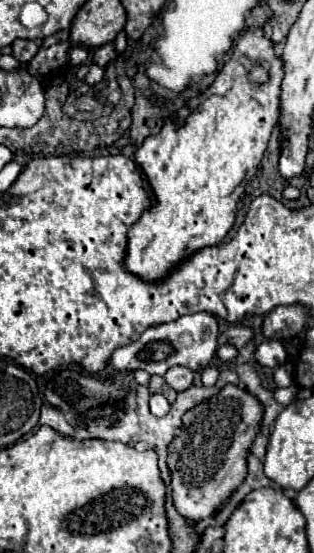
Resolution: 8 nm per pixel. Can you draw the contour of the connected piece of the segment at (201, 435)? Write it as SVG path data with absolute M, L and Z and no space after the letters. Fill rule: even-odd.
M227 385L209 401L183 415L183 427L169 445L169 469L175 507L189 521L203 521L221 509L247 475L247 453L259 433L263 405L247 391Z

